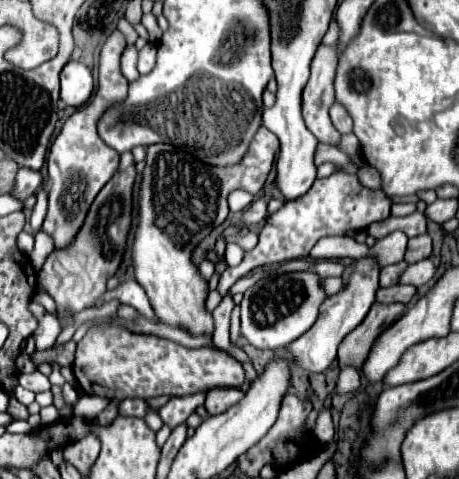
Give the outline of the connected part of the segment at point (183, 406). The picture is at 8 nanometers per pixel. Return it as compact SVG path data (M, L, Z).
M200 390L196 394L188 394L188 396L176 396L176 398L170 398L160 410L160 418L164 424L168 424L170 428L174 428L178 422L186 420L194 410L196 406L204 404L204 398L206 398L206 392L208 390Z

